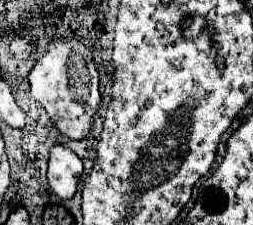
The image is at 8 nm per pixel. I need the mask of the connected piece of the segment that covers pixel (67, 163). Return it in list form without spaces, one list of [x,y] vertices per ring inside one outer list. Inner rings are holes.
[[[55,145],[51,149],[47,179],[57,197],[71,199],[81,181],[81,173],[83,173],[83,163],[69,147]]]

